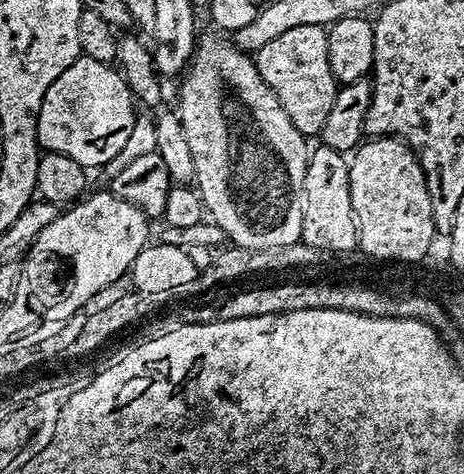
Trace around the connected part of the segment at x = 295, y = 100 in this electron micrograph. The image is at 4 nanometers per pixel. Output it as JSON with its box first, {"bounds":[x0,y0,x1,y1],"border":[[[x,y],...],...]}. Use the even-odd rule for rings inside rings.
{"bounds":[258,24,338,136],"border":[[[310,24],[290,28],[258,51],[258,65],[260,74],[276,91],[300,133],[305,136],[319,135],[330,108],[334,108],[338,89],[328,55],[328,30],[323,25]]]}

